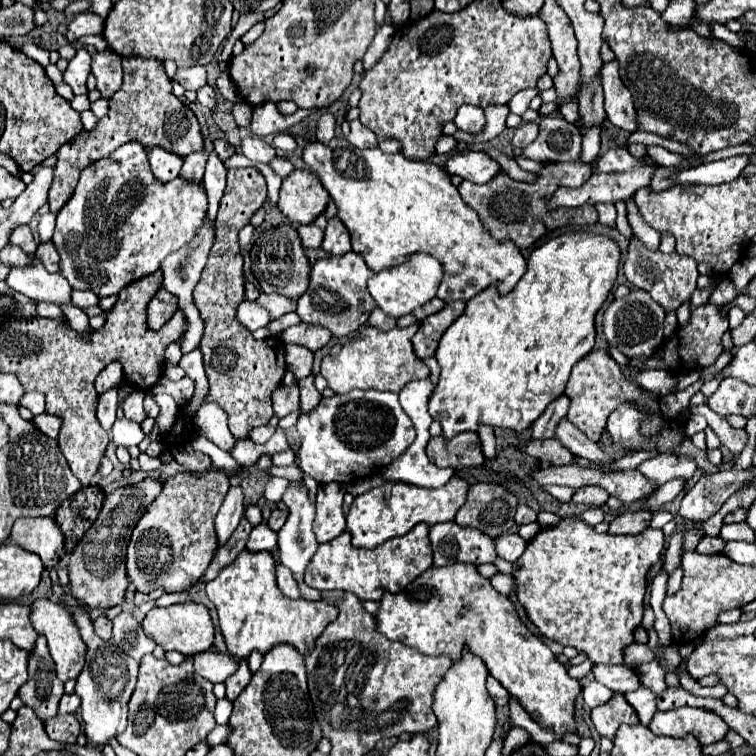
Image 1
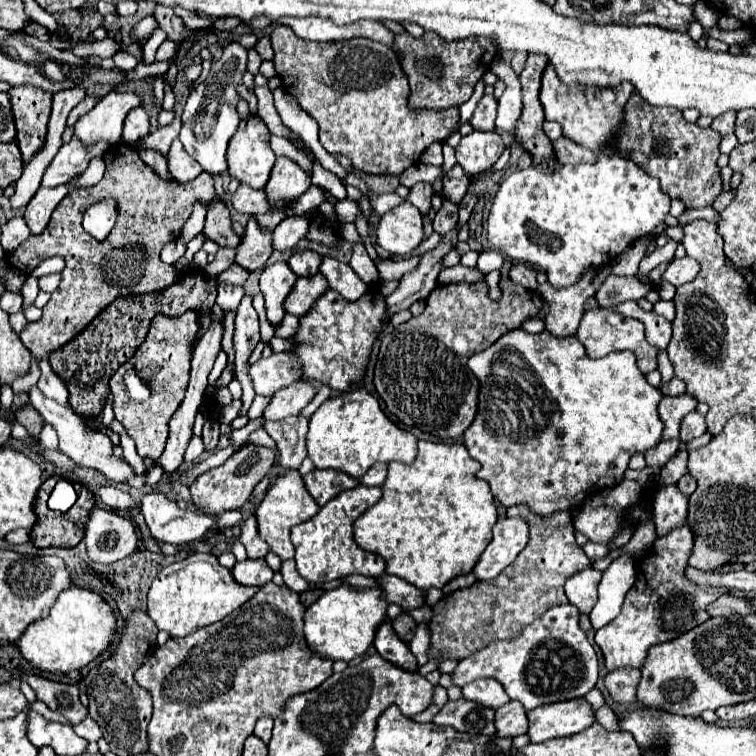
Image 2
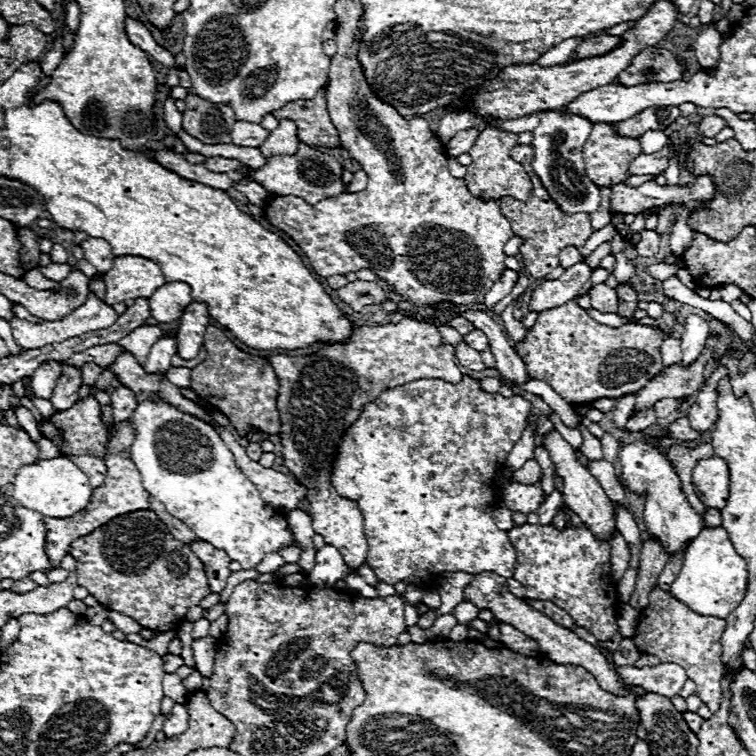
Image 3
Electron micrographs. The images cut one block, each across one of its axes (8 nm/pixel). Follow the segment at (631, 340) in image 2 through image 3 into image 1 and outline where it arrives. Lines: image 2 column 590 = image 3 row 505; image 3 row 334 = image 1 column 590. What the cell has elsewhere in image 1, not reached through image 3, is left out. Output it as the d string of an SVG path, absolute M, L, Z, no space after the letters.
M592 350L572 368L564 394L570 398L570 410L568 410L566 418L576 428L580 428L592 442L598 442L602 438L602 434L606 432L608 416L622 402L636 402L636 406L640 406L640 410L650 408L652 412L658 412L658 408L654 408L654 398L642 394L642 388L632 378L628 378L624 374L624 370L616 364L616 360L610 358L608 352L604 352L604 350Z

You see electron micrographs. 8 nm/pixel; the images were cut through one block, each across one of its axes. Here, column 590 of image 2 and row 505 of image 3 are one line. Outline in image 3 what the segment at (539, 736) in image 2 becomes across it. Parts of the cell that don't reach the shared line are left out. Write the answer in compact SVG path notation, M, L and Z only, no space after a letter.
M718 454L698 460L692 472L692 484L704 506L722 510L728 500L730 484L730 470L726 460L722 460Z

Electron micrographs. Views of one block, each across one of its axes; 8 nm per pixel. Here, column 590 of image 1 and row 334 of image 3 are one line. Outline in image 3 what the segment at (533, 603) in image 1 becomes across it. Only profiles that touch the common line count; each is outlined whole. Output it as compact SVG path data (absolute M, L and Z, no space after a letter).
M570 300L560 308L540 312L532 330L526 334L524 342L516 344L516 352L526 362L530 378L548 382L568 404L580 406L580 404L590 404L598 398L620 398L622 394L638 392L640 388L644 388L644 384L662 370L660 344L662 344L662 330L658 326L652 328L636 322L626 322L618 328L604 326L594 322L588 316L588 312L578 306L576 300Z

